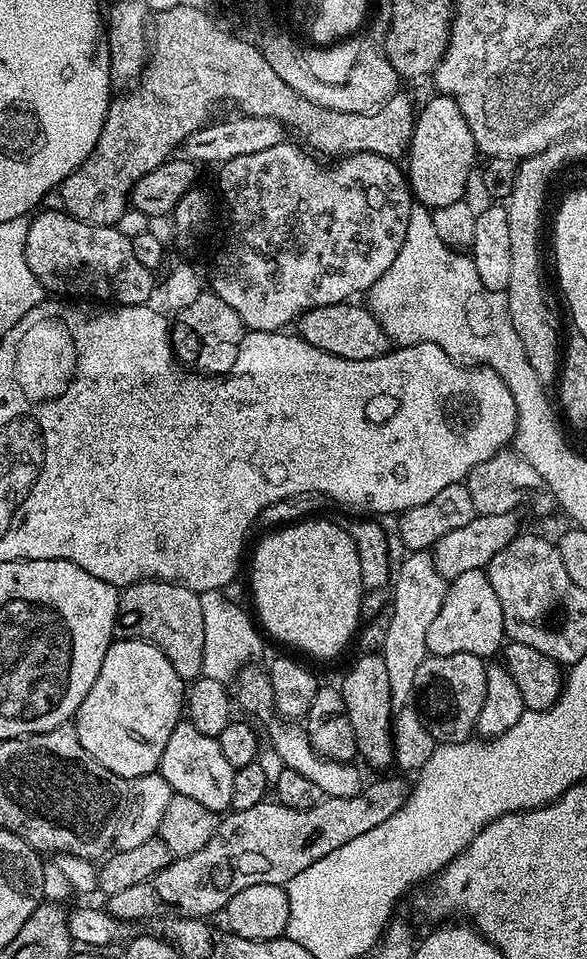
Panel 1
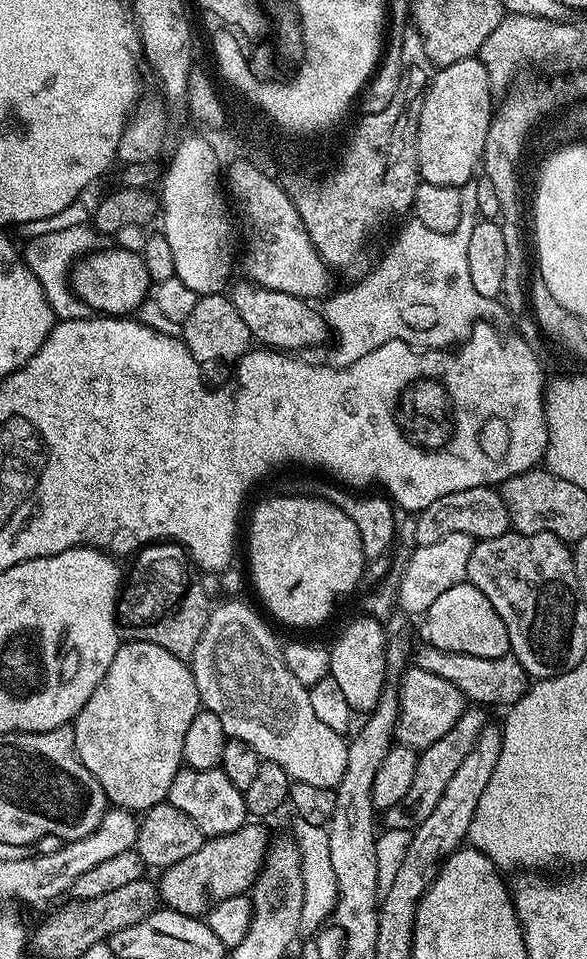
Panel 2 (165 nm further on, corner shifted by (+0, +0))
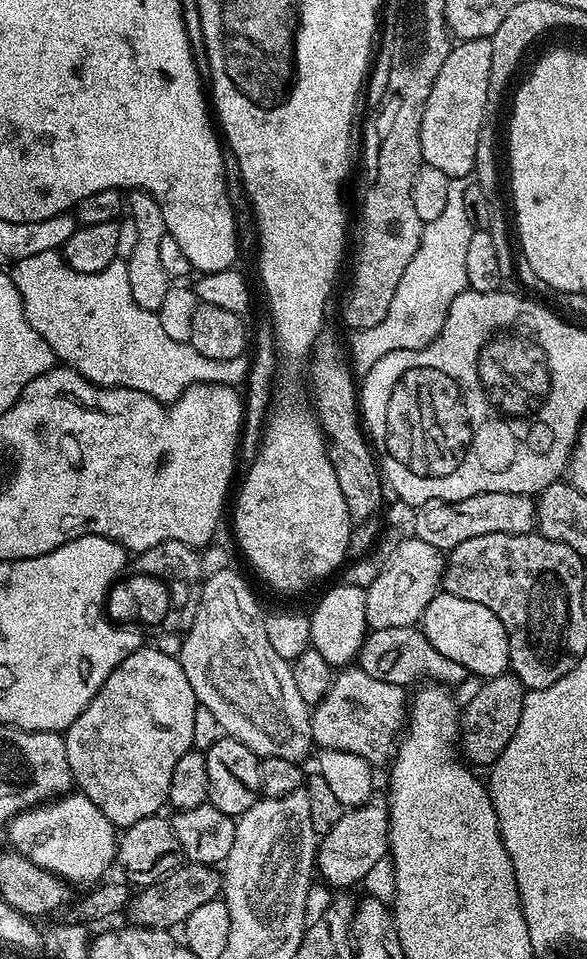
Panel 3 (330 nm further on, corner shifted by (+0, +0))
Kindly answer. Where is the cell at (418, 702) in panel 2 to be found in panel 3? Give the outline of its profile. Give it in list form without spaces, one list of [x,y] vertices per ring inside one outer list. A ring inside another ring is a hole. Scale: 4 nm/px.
[[[358,666],[337,671],[330,690],[311,709],[312,739],[321,749],[346,750],[379,766],[394,752],[394,741],[401,735],[402,721],[410,707],[409,697],[399,684],[378,682]]]

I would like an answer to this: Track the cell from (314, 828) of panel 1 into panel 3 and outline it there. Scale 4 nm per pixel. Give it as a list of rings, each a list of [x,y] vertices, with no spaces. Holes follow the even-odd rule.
[[[511,674],[494,676],[485,679],[481,684],[484,685],[469,698],[468,705],[463,705],[460,713],[458,748],[469,765],[491,766],[502,754],[502,750],[510,746],[514,730],[518,730],[526,689],[522,681]]]

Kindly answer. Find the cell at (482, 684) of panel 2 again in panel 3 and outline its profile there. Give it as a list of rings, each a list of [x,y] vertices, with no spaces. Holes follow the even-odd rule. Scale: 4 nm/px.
[[[386,626],[371,629],[365,636],[363,645],[356,659],[358,667],[378,682],[390,682],[401,686],[415,685],[417,682],[428,681],[441,686],[460,684],[469,679],[470,673],[466,666],[446,658],[446,654],[438,654],[434,646],[424,637],[419,627]]]

